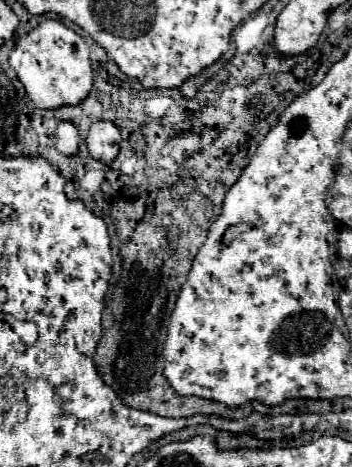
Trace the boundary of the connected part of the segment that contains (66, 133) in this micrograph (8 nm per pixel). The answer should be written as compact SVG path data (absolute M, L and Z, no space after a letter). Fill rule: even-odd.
M61 121L55 133L55 147L57 151L65 153L65 155L73 155L77 153L79 147L79 133L77 127L71 121Z

